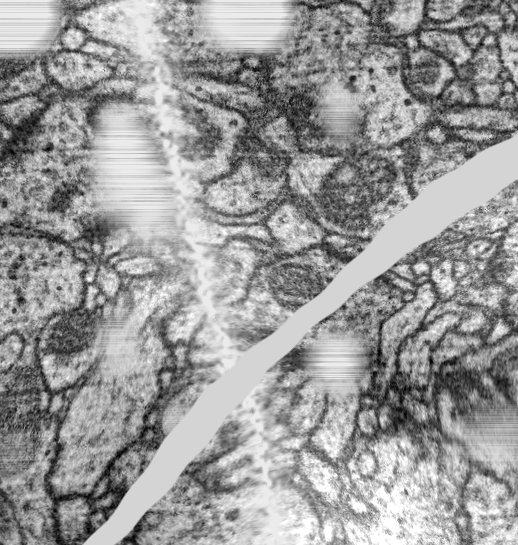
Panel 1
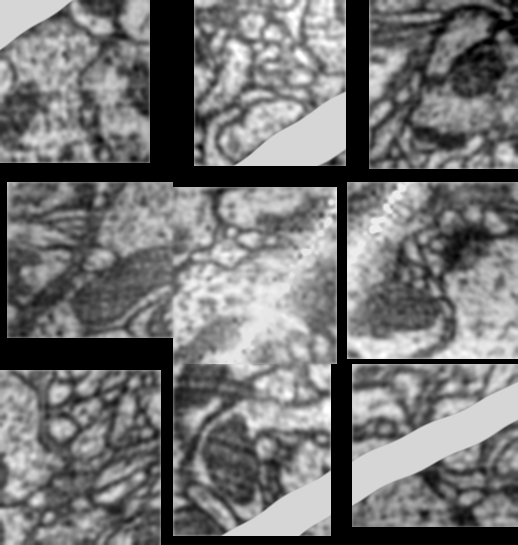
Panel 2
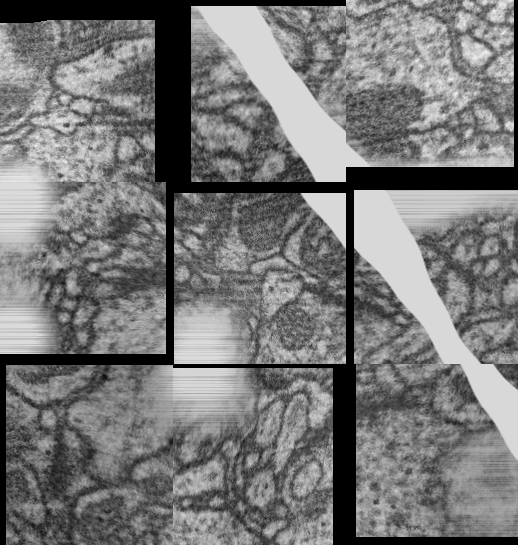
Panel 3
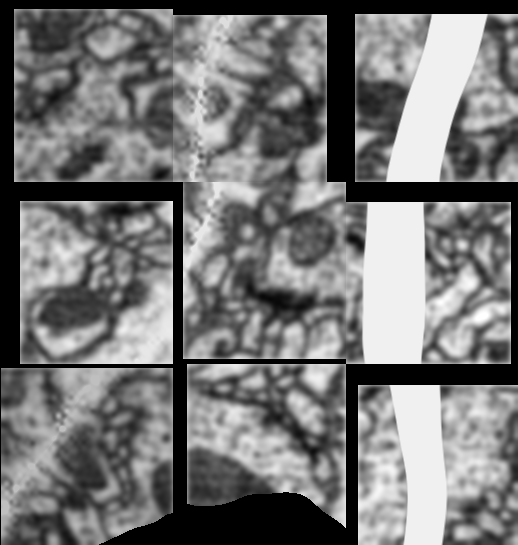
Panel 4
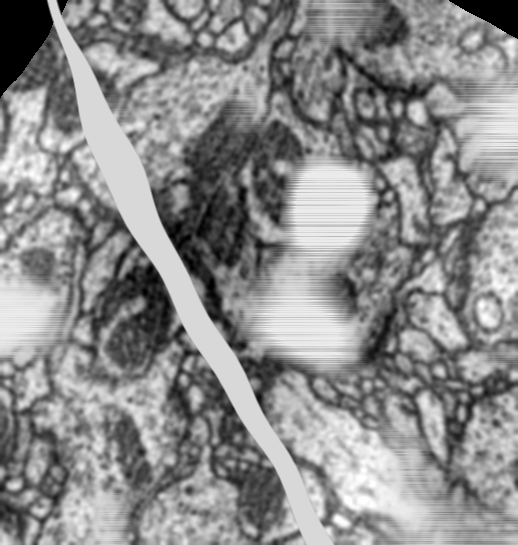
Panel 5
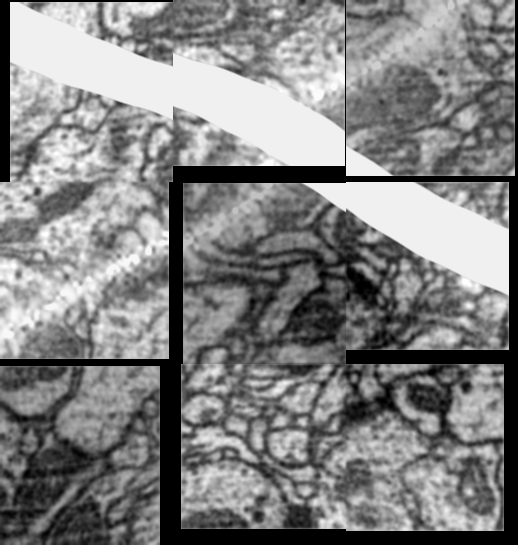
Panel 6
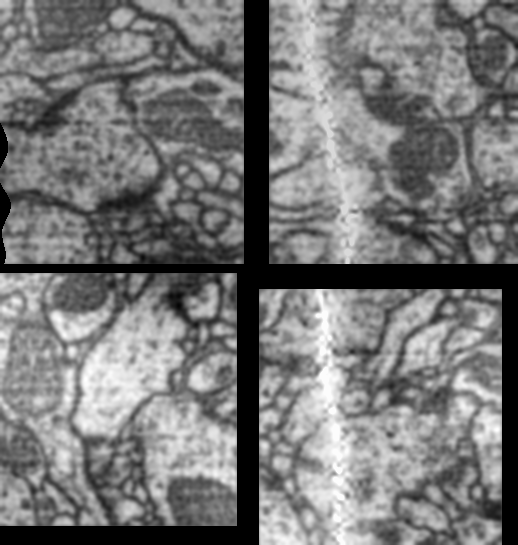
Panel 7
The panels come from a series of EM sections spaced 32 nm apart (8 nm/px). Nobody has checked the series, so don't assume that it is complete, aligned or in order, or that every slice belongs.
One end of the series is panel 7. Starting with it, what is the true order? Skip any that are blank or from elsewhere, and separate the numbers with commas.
7, 1, 4, 5, 3, 2, 6

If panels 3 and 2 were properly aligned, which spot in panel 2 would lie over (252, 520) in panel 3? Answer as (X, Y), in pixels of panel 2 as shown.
(445, 485)

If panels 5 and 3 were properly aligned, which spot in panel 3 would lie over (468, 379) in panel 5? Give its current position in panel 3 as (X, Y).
(248, 496)

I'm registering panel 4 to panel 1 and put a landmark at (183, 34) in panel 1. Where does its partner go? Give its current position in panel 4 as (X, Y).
(184, 20)

